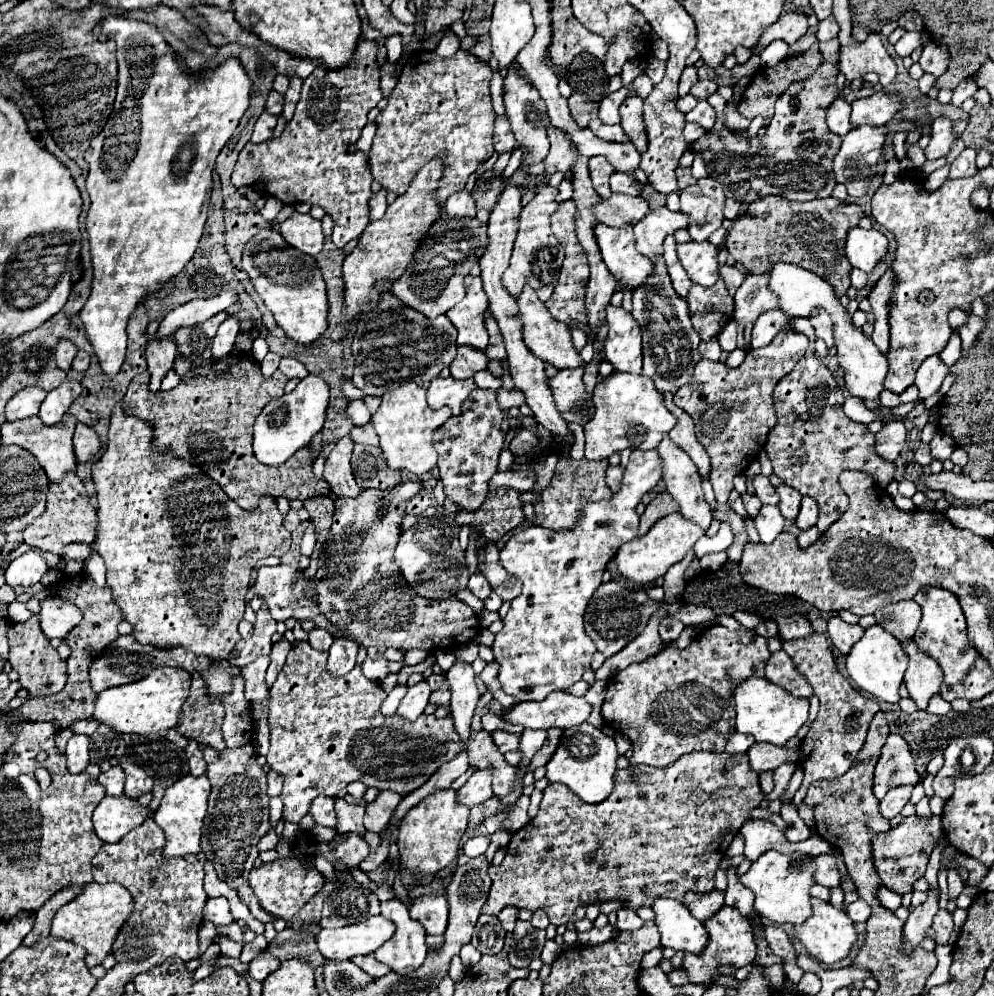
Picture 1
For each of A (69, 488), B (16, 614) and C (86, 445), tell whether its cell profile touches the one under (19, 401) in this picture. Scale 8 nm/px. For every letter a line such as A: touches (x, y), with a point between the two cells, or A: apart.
A: apart
B: apart
C: apart

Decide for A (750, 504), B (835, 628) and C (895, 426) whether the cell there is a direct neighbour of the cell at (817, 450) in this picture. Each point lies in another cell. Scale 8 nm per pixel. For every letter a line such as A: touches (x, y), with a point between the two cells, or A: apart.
A: apart
B: apart
C: touches (877, 452)

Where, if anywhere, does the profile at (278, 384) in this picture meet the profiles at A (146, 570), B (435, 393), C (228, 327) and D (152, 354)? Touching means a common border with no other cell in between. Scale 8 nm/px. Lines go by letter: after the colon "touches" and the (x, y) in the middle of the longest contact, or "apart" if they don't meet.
A: touches (229, 497)
B: apart
C: touches (221, 357)
D: touches (147, 384)

